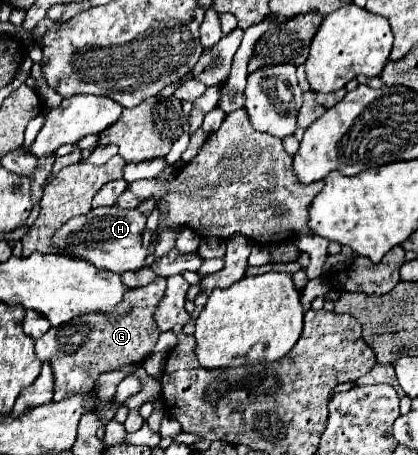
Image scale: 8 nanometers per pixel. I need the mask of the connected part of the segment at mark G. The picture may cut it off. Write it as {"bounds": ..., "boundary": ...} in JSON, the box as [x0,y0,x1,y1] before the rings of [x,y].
{"bounds":[35,277,165,401],"boundary":[[[157,277],[151,285],[129,289],[125,303],[121,303],[121,315],[83,315],[65,323],[65,327],[51,327],[43,337],[37,339],[35,351],[41,361],[49,361],[55,373],[55,395],[53,401],[67,397],[69,393],[93,391],[95,381],[101,373],[121,369],[123,365],[141,363],[157,343],[159,331],[153,323],[153,311],[157,301],[165,293],[165,277]]]}

